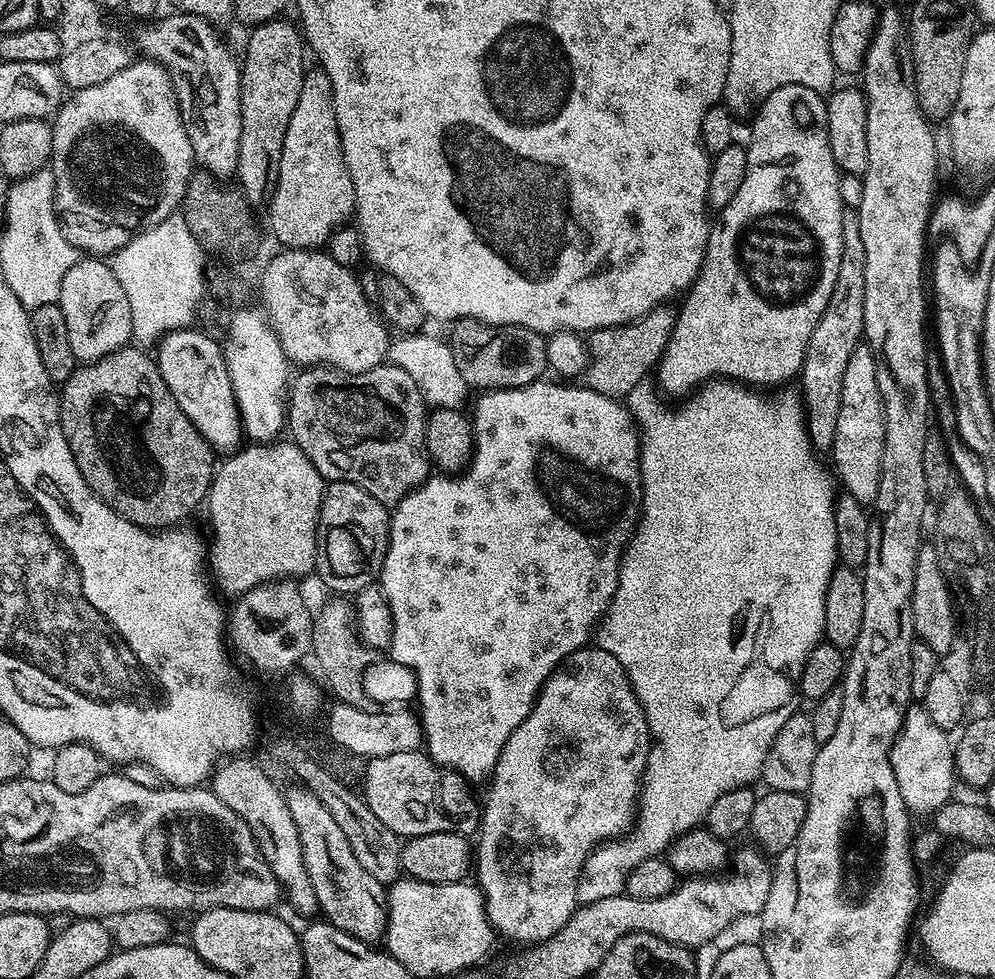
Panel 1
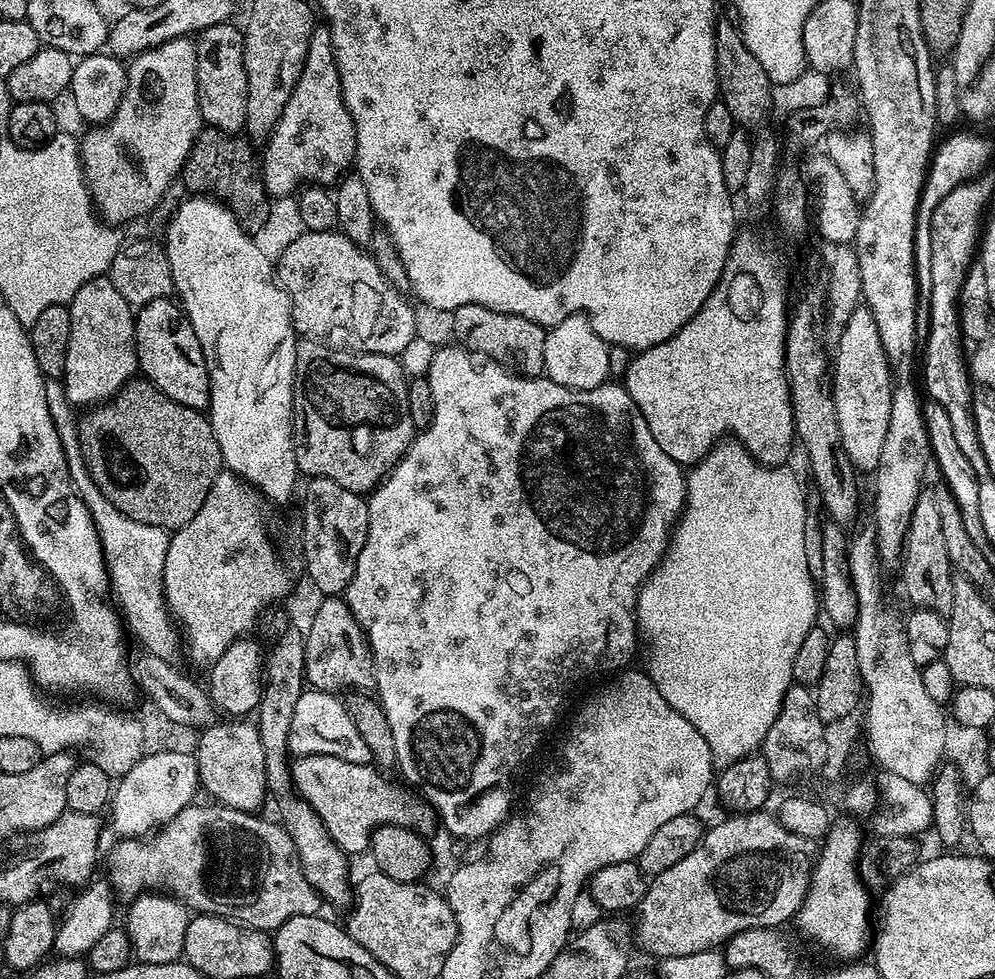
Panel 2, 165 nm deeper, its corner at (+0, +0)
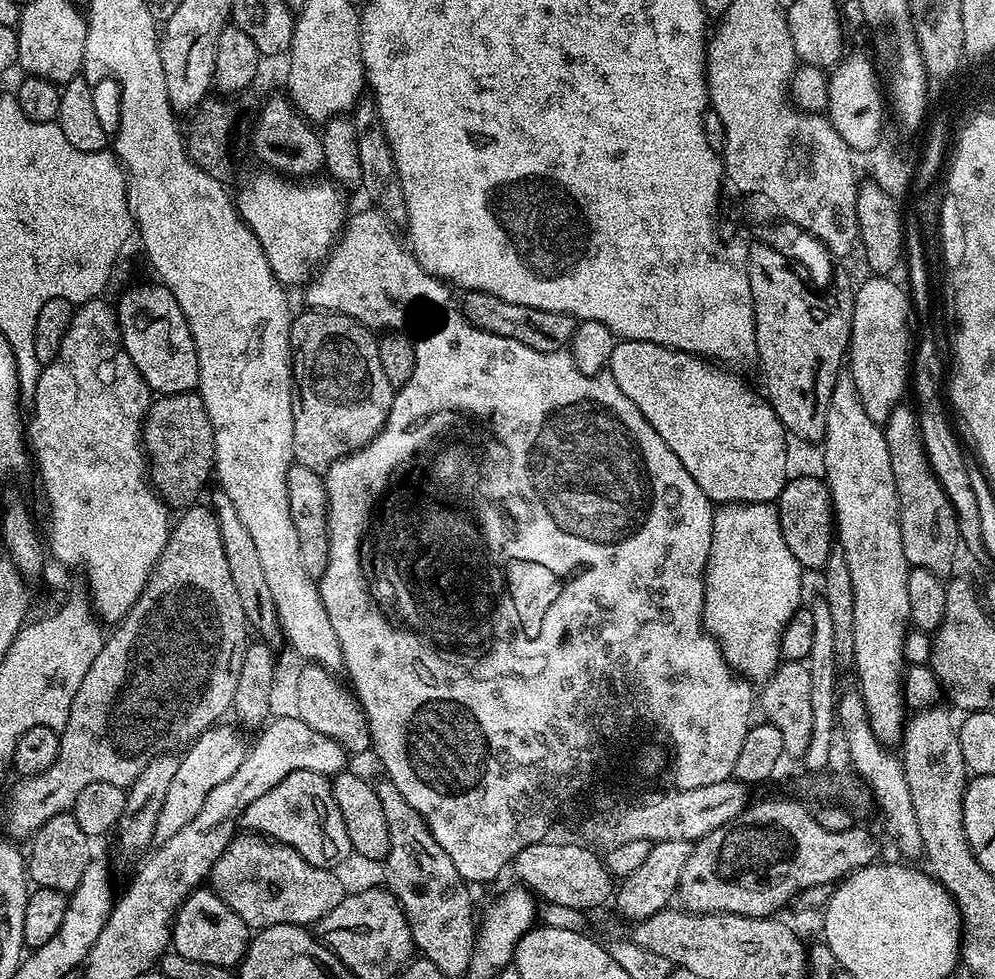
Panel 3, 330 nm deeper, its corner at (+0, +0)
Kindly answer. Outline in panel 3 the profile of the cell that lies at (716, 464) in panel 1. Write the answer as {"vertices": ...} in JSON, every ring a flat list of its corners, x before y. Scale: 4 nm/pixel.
{"vertices":[[775,503,770,504,725,504,717,507,712,513,712,545,708,555,708,569,704,571,704,631,707,635,713,636,716,643,720,645,722,654,726,658,728,665,732,667,733,672,744,677,749,682,763,682,769,680,774,675,776,669,782,663,780,655,780,639,782,630,786,630,786,622,801,607,800,600,800,575,802,569,798,558,790,554,790,546,786,546,786,538,782,538,782,526,776,513]]}

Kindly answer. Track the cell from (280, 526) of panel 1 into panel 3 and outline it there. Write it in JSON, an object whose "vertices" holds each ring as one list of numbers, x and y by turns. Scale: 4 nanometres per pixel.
{"vertices":[[189,507,181,515,185,516,173,523,166,550,138,602,107,633,98,658,94,658,94,666,86,670,86,678,82,678,82,686,74,694,70,718,60,732,60,749,54,766,40,776,21,779,13,790,8,804,8,824,13,837,30,838,50,818,72,809,78,794,82,794,82,786,90,786,90,782,110,782,110,786,127,790,154,757,191,745,207,728,229,715,242,658,250,643,250,625,234,590,216,513,211,507,200,507]]}

